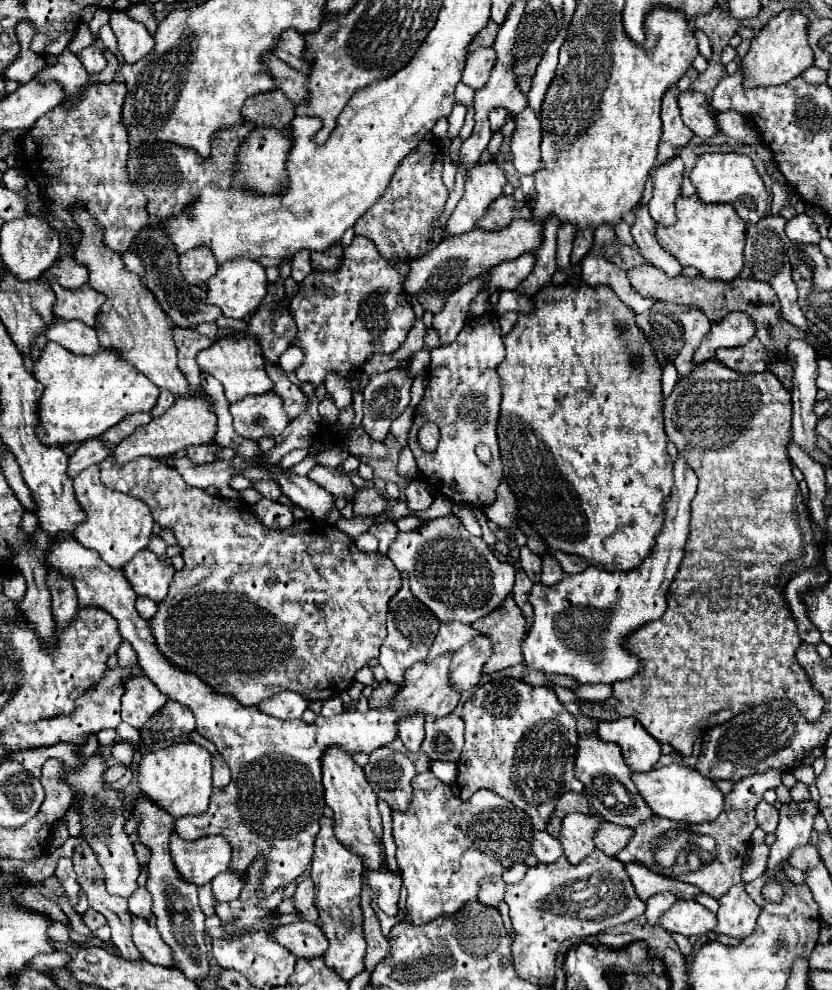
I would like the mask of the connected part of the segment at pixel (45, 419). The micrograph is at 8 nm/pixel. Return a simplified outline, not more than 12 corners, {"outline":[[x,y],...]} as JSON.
{"outline":[[49,342],[43,444],[97,438],[159,388],[117,350],[77,356]]}

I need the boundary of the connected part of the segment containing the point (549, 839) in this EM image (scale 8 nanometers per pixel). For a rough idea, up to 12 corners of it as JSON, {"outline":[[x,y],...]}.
{"outline":[[533,832],[531,852],[545,864],[563,854],[551,834]]}

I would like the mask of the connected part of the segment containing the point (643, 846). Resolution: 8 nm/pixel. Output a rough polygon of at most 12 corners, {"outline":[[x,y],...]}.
{"outline":[[651,816],[637,824],[619,852],[623,864],[653,866],[659,836],[672,832],[669,820]]}

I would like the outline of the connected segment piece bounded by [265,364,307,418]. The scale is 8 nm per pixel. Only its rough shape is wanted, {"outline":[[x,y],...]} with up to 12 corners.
{"outline":[[267,364],[273,392],[291,418],[307,408],[299,386],[281,368]]}

